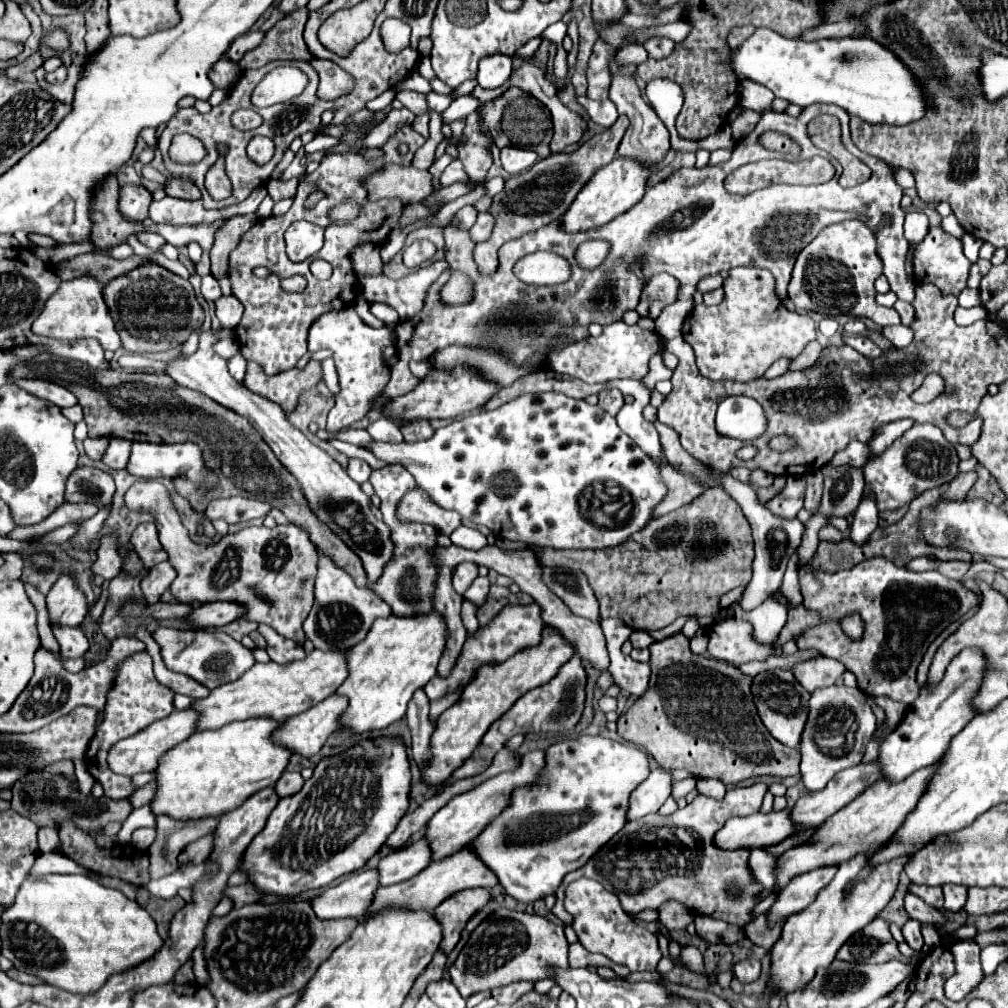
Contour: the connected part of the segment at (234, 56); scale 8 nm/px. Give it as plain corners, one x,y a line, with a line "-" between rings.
250,31
250,33
244,33
242,37
234,39
234,43
230,45
230,49
228,49
228,53
226,53
228,59
234,61
234,63
238,63
246,51
250,51
250,49
254,49
254,47
260,45
262,37
264,37
262,31

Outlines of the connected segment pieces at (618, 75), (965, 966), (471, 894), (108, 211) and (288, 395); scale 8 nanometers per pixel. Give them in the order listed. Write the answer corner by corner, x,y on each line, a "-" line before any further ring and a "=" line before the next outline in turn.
610,63
610,71
612,71
610,101
614,101
614,105
618,107
618,111
624,113
624,115
628,115
628,119
630,119
630,127
626,129
626,133
622,137
622,143
618,147
618,155
620,157
630,157
630,159
634,159
638,163
644,163
648,167
654,167
660,161
664,161
666,155
668,155
668,151
670,151
670,135
668,135
668,129
656,117
656,111
644,101
640,89
632,81
632,73
636,71
636,65
626,65
626,67
618,69
614,63
=
962,939
954,943
950,951
956,961
956,975
946,981
944,991
948,999
960,1001
984,977
980,971
980,947
974,939
=
464,889
448,897
434,909
434,919
442,927
442,941
438,951
450,953
460,939
460,931
464,929
466,921
486,903
490,901
490,891
486,889
=
110,177
98,193
94,205
94,243
96,245
119,245
125,243
128,235
138,231
136,223
124,219
118,211
118,191
120,185
116,177
=
310,360
302,370
295,367
276,375
266,375
260,365
248,365
244,385
254,393
274,399
274,403
278,403
288,415
294,409
300,393
314,387
320,377
320,361
316,360

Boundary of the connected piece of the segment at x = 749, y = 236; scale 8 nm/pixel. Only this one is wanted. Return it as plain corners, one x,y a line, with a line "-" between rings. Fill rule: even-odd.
742,81
740,83
740,105
746,105
758,113
762,113
756,129
740,139
732,151
730,161
714,167
704,169
678,169
672,177
658,183
656,187
650,187
646,195
624,215
614,219
610,225
604,225
602,229
590,231
590,233
562,233
558,229
558,221
522,235
520,239
508,241
498,249
498,269
492,275
484,275
478,271
478,265
474,261
474,247
476,243
470,239
470,233
466,229
460,229
458,225
448,225
444,229
446,239
446,261
448,269
436,279
436,283
428,289
428,297
424,299
422,311
418,311
412,319
400,321
396,327
396,351
398,363
390,367
392,379
388,381
386,389
382,391
382,397
392,399
396,395
406,395
408,391
416,389
422,379
412,375
410,361
426,361
436,351
450,347
450,345
468,345
468,347
484,347
494,349
496,353
510,359
516,367
522,367
528,359
532,359
534,353
544,351
544,357
536,363
538,369
544,369
548,355
558,353
562,347
568,347
570,343
564,341
564,329
582,325
588,327
590,323
608,325
614,321
620,321
622,315
630,309
638,307
640,289
642,289
642,277
650,277
656,271
666,271
674,275
680,281
678,299
664,307
660,317
656,319
656,333
664,339
674,339
682,333
682,323
690,309
694,307
694,293
700,279
710,277
714,273
722,273
726,269
732,269
736,265
748,265
766,269
774,275
776,297
784,303
786,301
786,285
790,281
790,273
794,267
794,261
798,253
830,223
840,223
844,219
862,219
866,225
876,233
878,239
878,257
882,261
882,273
886,275
892,291
898,295
898,299
912,303
916,285
906,275
906,255
908,255
908,241
904,237
902,225
904,225
904,211
900,207
902,189
892,179
890,167
854,147
850,141
850,129
848,129
848,113
844,109
838,109
838,105
810,105
804,109
800,117
790,117
788,113
780,113
772,109
774,95
754,83
754,81
-
822,113
836,115
842,125
842,139
850,153
854,153
862,163
866,163
872,169
872,177
866,183
860,183
852,189
844,189
838,185
840,167
836,169
836,175
830,179
830,183
824,185
812,185
812,187
794,187
794,185
772,185
760,191
754,191
750,195
730,195
724,189
724,179
728,175
728,169
736,169
746,163
754,163
760,159
768,159
768,151
760,147
758,129
786,129
790,137
794,137
802,151
812,151
814,145
810,143
806,135
806,121
812,117
818,117
-
882,213
892,213
892,225
888,229
878,229
882,221
-
600,239
608,241
612,251
594,269
582,269
576,263
576,249
580,243
-
534,251
554,251
562,257
566,257
572,265
572,277
566,283
552,285
552,287
534,287
526,285
522,281
512,281
512,265
524,257
526,253
-
640,263
640,267
634,271
632,265
-
460,269
468,273
476,285
474,301
462,307
444,307
438,299
440,287
448,281
448,271
-
548,341
558,341
558,347
548,349

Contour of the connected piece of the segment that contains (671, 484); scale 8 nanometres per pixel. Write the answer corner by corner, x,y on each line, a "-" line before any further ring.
668,465
662,467
662,481
666,485
666,495
662,499
662,503
658,503
652,511
652,519
658,519
686,503
690,503
694,497
698,497
704,487
696,485
694,481
686,481
686,477
682,477
680,473
674,473
674,469
670,469

